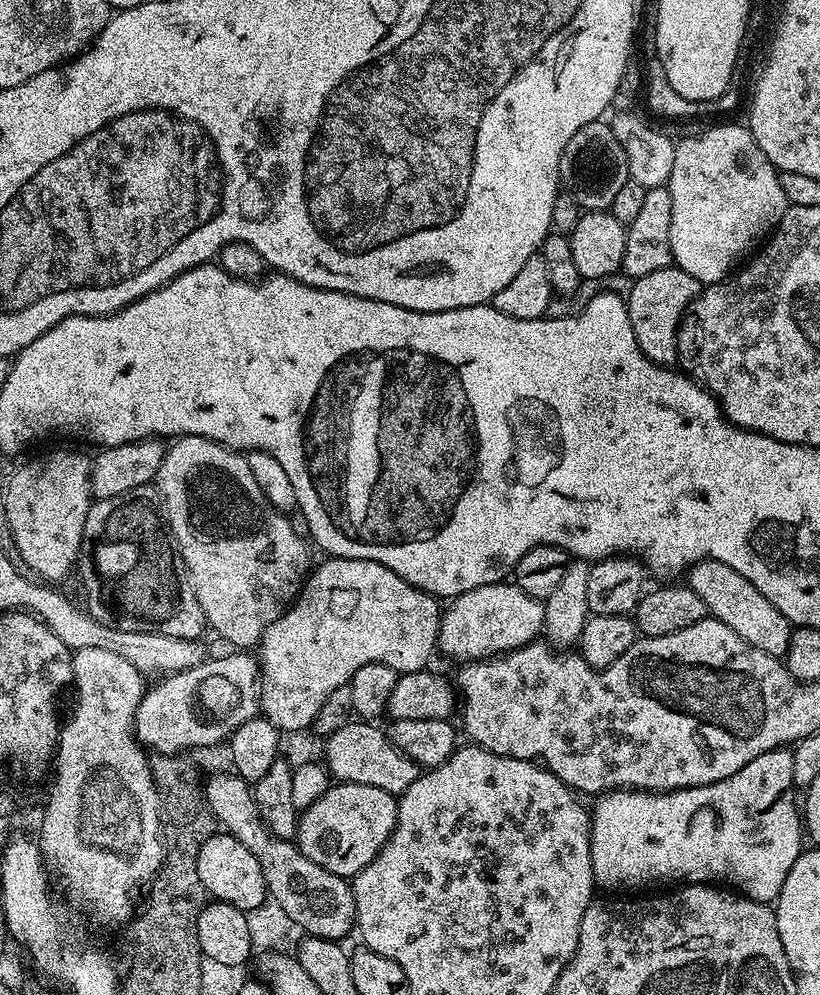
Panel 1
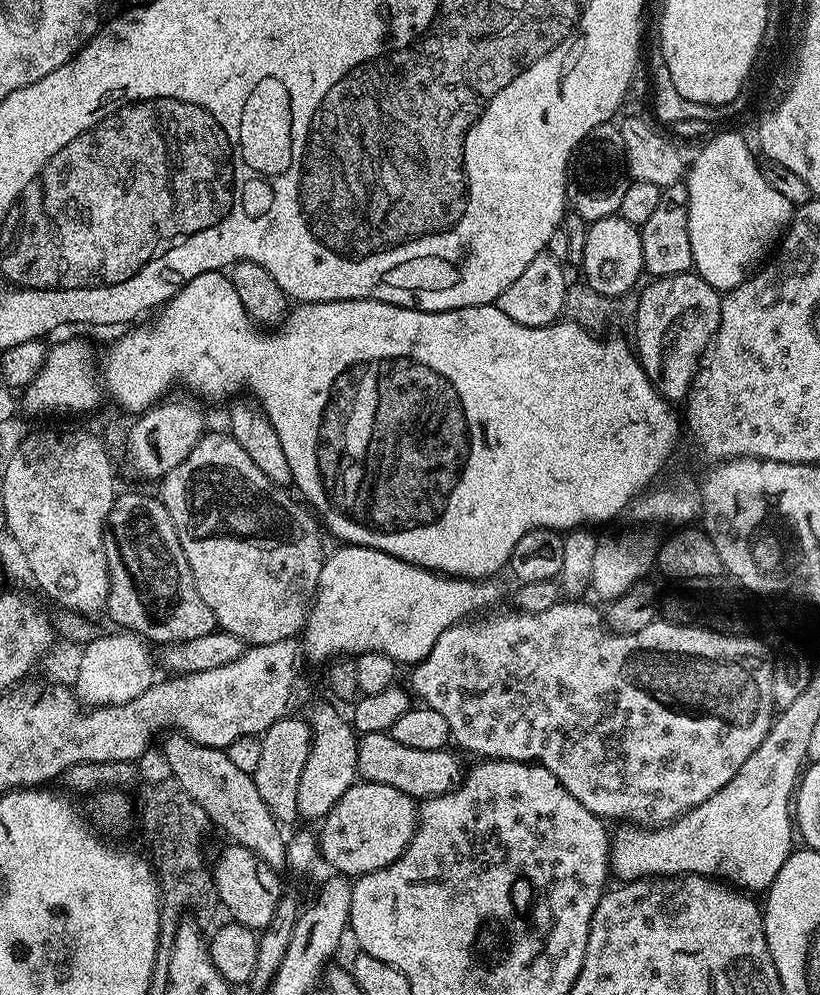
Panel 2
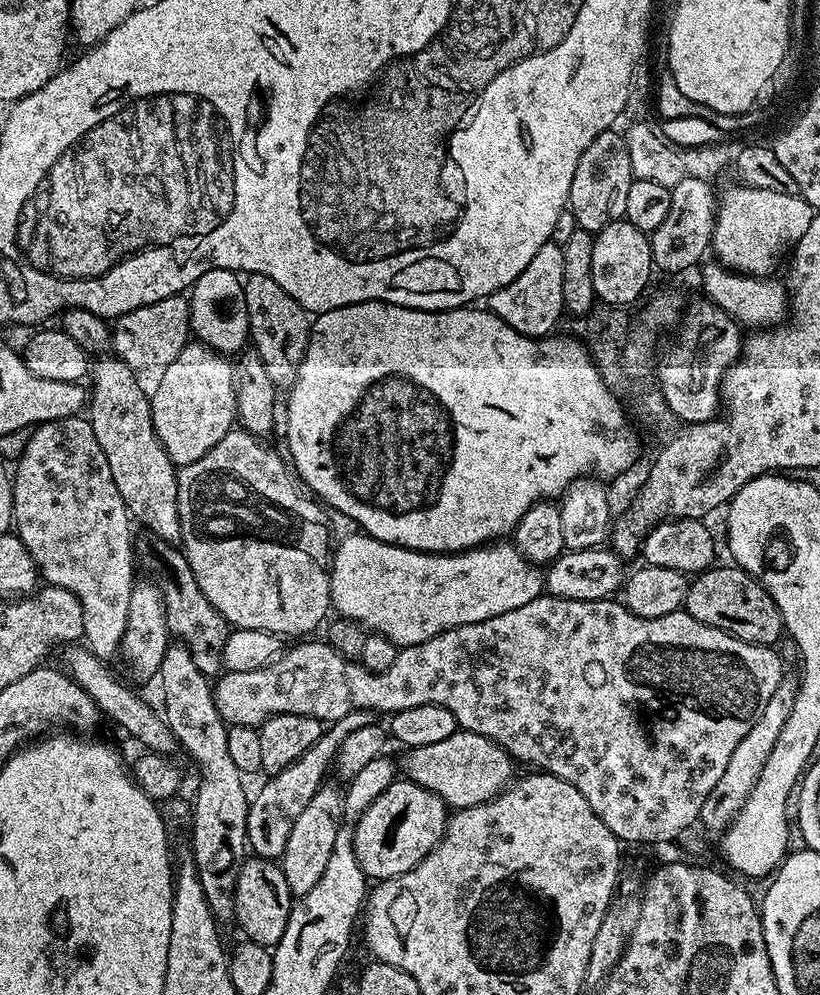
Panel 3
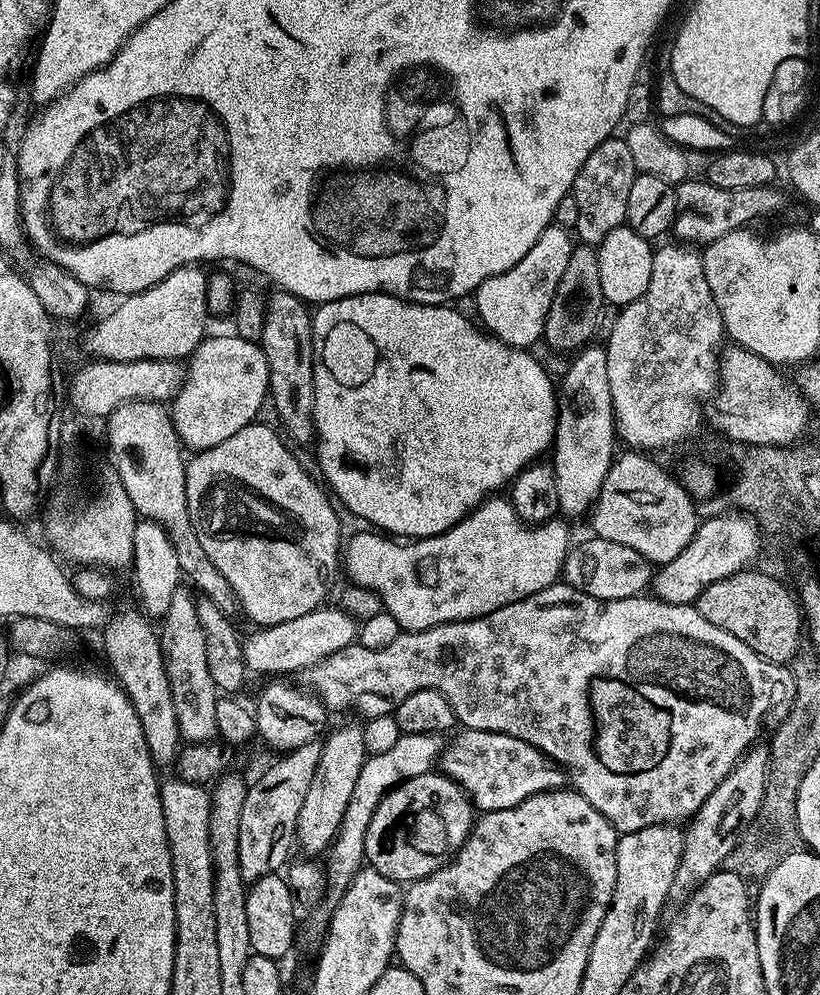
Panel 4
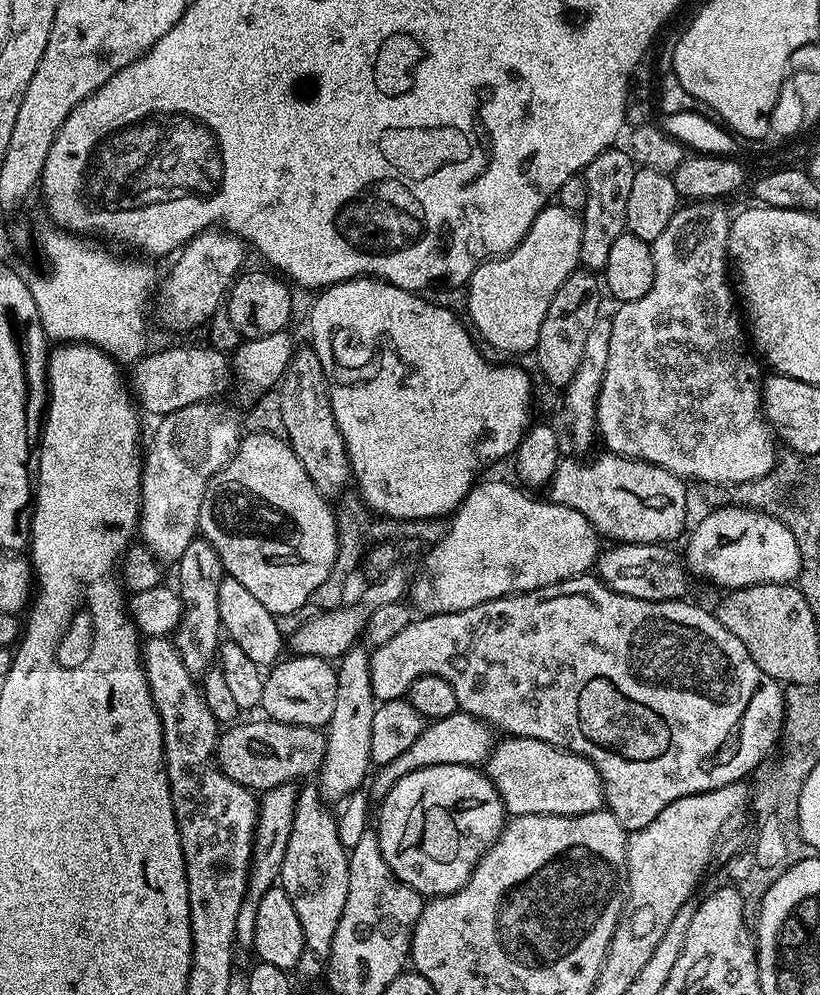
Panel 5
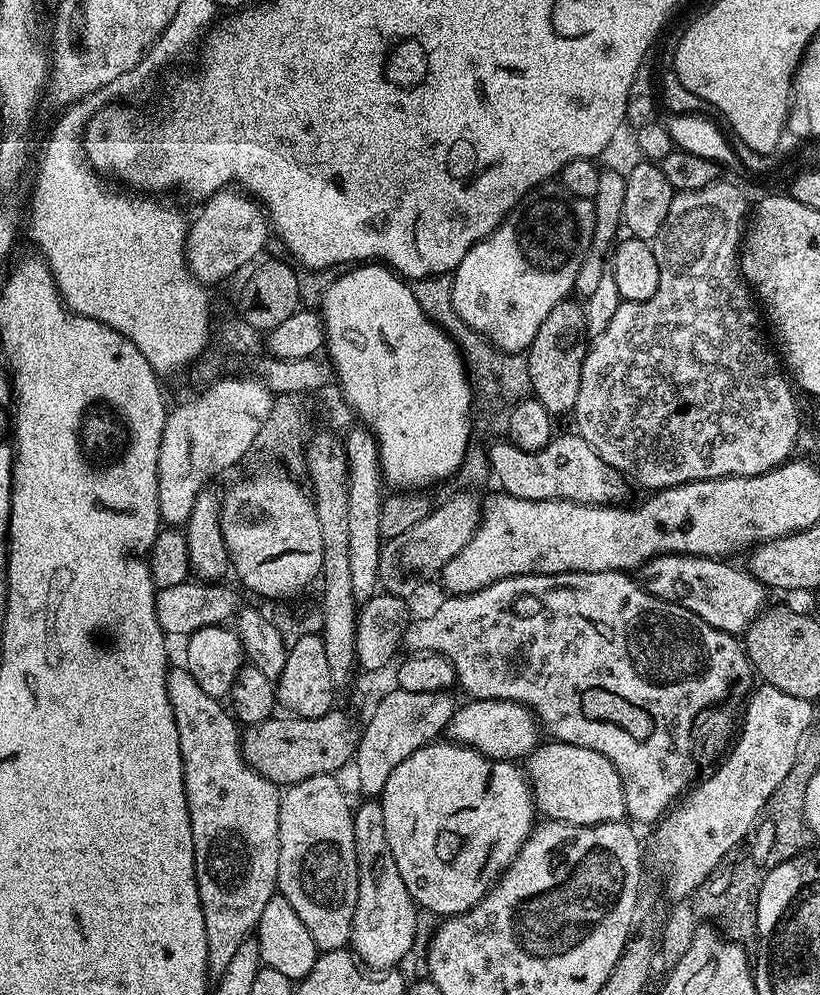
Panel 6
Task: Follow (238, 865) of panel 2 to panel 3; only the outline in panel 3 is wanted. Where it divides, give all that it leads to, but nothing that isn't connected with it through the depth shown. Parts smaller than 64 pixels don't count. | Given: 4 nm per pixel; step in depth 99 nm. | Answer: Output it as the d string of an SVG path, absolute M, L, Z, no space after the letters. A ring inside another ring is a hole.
M248 858L237 868L234 890L235 923L240 924L247 939L265 946L274 946L280 941L294 903L289 883L290 879L284 875L281 865L276 860Z

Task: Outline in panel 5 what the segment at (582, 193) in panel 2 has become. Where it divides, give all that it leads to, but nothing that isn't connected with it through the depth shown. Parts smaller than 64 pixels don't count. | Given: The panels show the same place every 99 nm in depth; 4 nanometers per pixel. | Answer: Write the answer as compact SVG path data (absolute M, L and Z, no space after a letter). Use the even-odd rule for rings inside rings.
M613 146L598 154L594 162L584 167L586 182L586 206L580 216L582 222L582 250L580 264L585 269L603 270L606 258L610 258L610 249L614 242L626 231L626 202L630 199L630 189L634 183L634 174L638 165L632 159L632 153L620 146Z

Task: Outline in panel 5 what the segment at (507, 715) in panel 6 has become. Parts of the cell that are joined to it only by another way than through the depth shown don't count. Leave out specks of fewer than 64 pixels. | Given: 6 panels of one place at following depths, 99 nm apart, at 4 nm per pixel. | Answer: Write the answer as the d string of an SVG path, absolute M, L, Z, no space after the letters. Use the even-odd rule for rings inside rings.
M459 710L446 718L431 721L425 725L422 734L408 749L379 769L380 773L377 774L372 788L377 792L377 797L383 798L394 786L394 782L398 782L398 778L414 770L422 770L426 766L450 766L451 764L481 765L492 753L494 747L492 735L494 735L494 729L491 724Z

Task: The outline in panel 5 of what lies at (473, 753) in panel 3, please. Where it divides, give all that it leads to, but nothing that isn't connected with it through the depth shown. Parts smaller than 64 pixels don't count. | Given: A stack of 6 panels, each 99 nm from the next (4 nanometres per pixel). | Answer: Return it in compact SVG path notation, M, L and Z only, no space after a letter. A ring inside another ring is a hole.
M508 736L488 755L486 775L498 790L509 817L526 814L577 816L605 807L604 783L598 770L584 756L550 742L525 736Z

